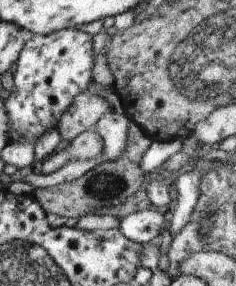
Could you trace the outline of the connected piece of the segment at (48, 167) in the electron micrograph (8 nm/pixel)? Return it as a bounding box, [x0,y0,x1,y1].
[38,129,104,175]

